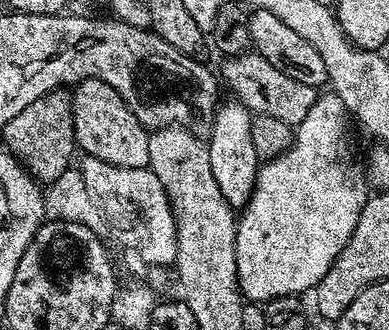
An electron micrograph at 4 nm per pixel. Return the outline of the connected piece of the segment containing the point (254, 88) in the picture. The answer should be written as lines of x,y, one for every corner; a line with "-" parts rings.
247,51
235,57
225,58
221,63
223,65
220,77
225,88
227,85
234,92
231,94
239,103
245,105
251,114
272,115
272,119
280,119
283,123
297,127
304,119
304,115
312,111
312,103
316,103
318,98
319,90
315,86
296,83
296,79
288,79
284,71
272,67
272,63
268,63
268,59
264,59
256,51

